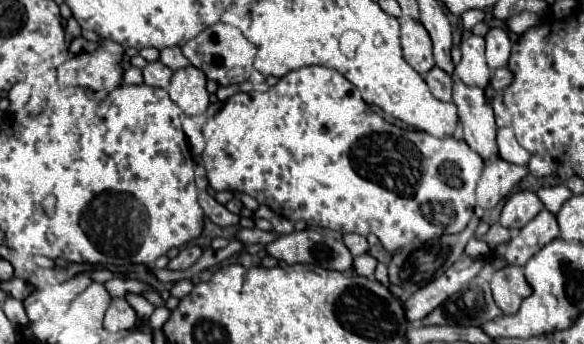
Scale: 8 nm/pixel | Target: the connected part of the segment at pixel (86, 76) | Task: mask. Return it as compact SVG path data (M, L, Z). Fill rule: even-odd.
M75 38L71 42L69 50L75 52L77 56L59 66L59 82L63 86L85 86L93 92L95 100L101 100L101 98L105 98L107 92L111 92L113 88L117 88L121 84L123 68L119 66L119 62L121 62L121 56L125 50L117 42L103 40L103 44L93 44L93 42L87 42L85 38Z

